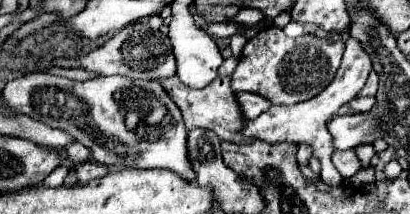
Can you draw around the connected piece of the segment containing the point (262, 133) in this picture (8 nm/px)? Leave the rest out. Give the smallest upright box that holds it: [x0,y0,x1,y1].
[242,39,372,185]

